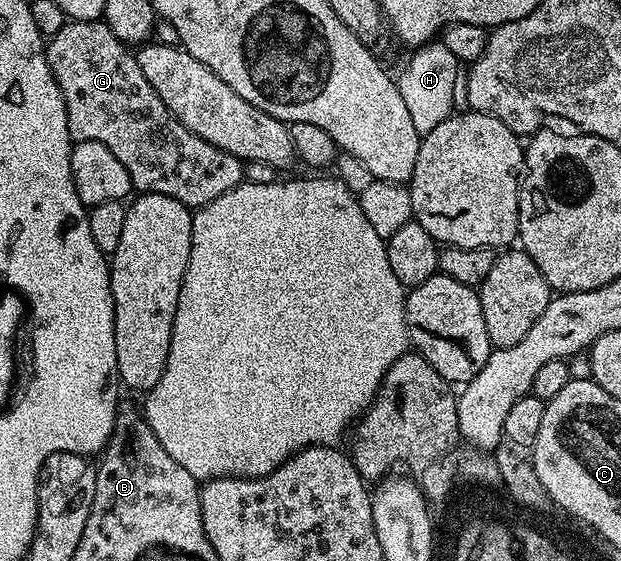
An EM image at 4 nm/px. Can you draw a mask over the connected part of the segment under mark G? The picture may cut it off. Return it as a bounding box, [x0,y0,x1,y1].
[46,19,244,210]

